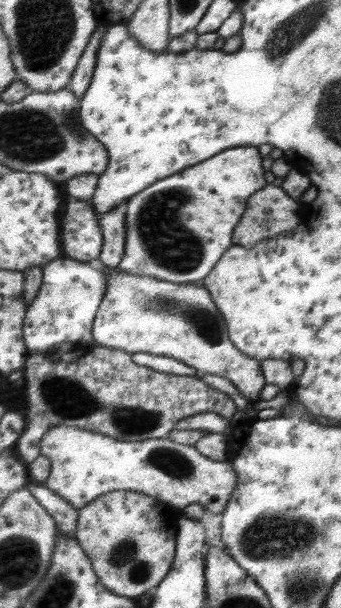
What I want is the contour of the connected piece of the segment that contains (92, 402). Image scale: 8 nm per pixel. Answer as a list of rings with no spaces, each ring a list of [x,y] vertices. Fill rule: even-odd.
[[[93,347],[74,363],[52,361],[53,355],[31,353],[24,362],[24,395],[29,400],[29,410],[24,416],[26,427],[16,440],[19,457],[29,465],[39,455],[39,442],[49,430],[60,424],[70,427],[87,428],[88,431],[101,433],[120,441],[137,442],[167,436],[175,424],[192,414],[214,412],[231,420],[237,410],[230,395],[207,385],[197,374],[193,376],[174,375],[159,372],[149,367],[139,366],[132,359],[132,353],[109,347]]]

